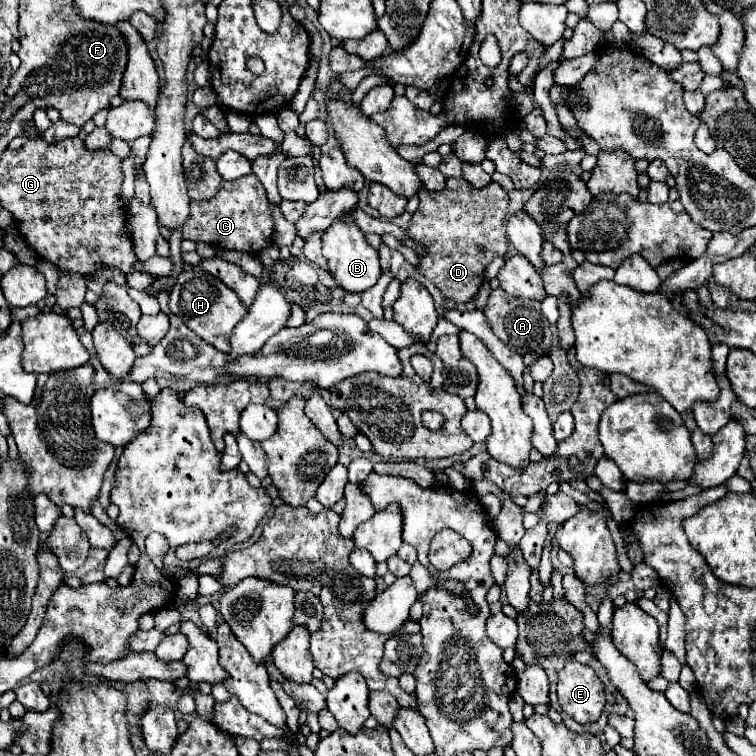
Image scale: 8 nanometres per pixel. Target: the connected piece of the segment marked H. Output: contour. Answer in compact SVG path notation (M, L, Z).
M190 269L184 271L178 277L178 283L170 291L170 311L184 319L184 323L200 335L208 345L214 349L228 353L230 351L230 333L236 327L238 321L248 313L242 303L238 303L238 295L234 295L232 289L222 285L216 277L210 277L210 273L204 273L202 269Z

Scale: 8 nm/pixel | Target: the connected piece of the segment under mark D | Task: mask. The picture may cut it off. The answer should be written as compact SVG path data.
M462 177L446 179L446 187L442 191L428 191L422 189L418 193L420 207L410 219L410 239L424 245L426 253L420 255L420 263L416 269L430 279L444 297L454 301L470 301L478 293L482 281L484 281L484 269L494 257L506 257L508 239L506 239L506 213L508 213L508 193L502 189L500 183L490 183L484 189L476 189L470 183L466 183Z

